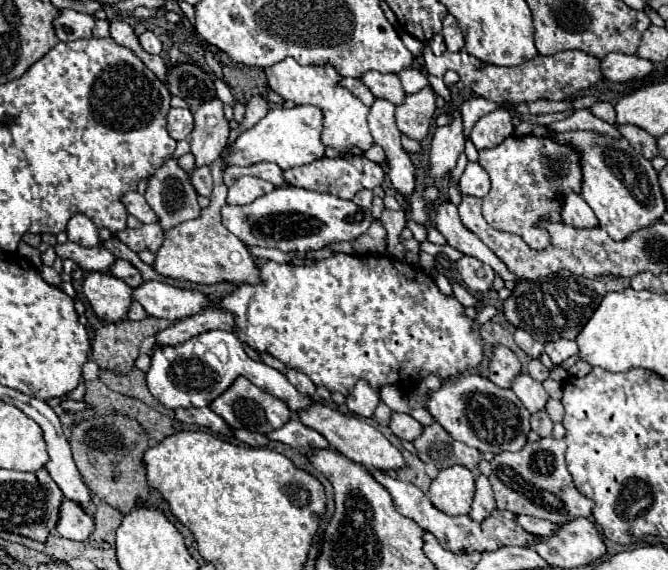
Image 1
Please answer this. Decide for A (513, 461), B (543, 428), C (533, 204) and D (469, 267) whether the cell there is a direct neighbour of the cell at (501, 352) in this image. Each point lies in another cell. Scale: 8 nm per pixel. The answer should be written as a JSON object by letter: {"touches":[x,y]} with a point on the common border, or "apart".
{"A":"apart","B":"apart","C":"apart","D":"apart"}

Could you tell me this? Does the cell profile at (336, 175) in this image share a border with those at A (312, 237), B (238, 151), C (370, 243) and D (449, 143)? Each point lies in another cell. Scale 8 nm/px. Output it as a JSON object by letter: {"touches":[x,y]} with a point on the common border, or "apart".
{"A":{"touches":[320,191]},"B":{"touches":[304,164]},"C":"apart","D":"apart"}

